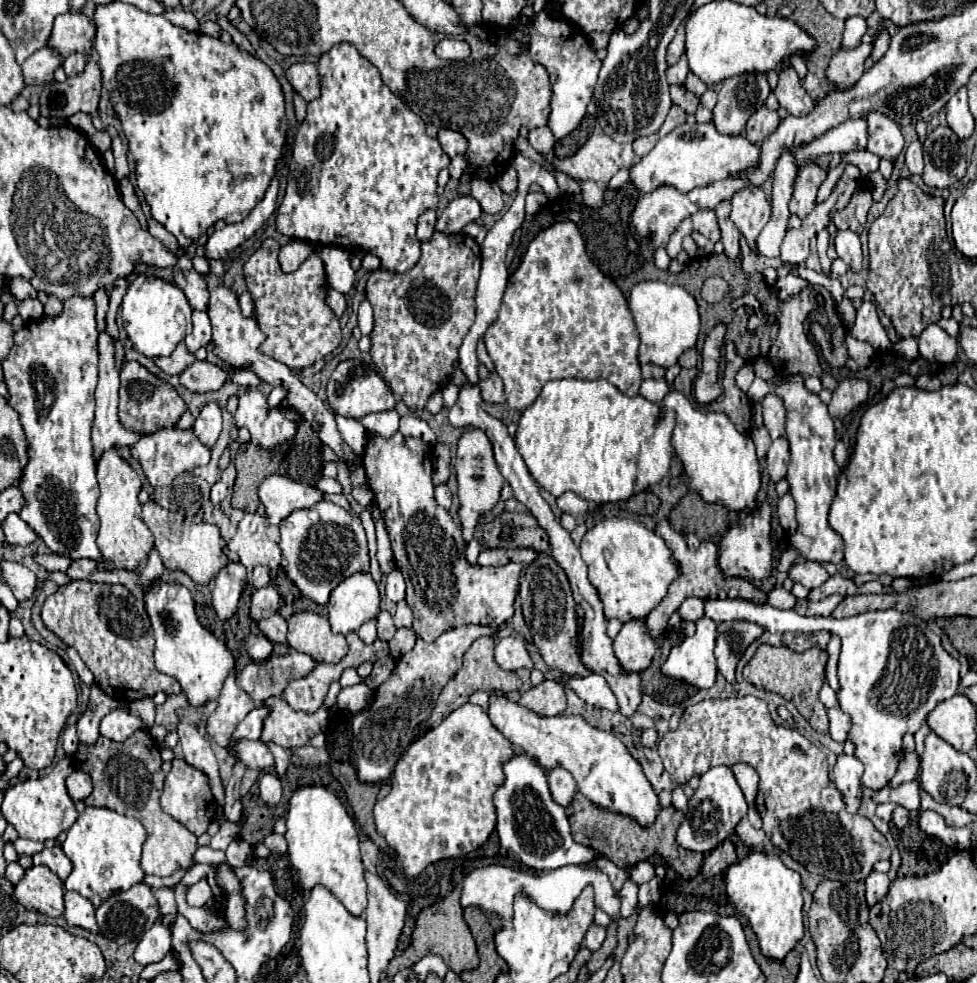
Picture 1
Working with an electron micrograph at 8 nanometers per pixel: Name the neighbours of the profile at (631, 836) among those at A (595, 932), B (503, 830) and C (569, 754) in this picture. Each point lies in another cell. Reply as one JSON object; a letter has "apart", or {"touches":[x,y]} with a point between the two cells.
{"A":"apart","B":{"touches":[571,833]},"C":{"touches":[618,813]}}

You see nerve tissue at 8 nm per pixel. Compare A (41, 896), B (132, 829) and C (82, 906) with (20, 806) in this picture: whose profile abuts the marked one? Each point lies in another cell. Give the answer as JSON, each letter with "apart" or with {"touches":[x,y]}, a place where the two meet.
{"A":"apart","B":{"touches":[73,823]},"C":"apart"}

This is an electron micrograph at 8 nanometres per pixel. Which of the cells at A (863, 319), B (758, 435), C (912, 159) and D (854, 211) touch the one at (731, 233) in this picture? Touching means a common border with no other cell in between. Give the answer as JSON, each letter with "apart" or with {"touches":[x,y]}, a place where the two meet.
{"A":"apart","B":"apart","C":"apart","D":"apart"}

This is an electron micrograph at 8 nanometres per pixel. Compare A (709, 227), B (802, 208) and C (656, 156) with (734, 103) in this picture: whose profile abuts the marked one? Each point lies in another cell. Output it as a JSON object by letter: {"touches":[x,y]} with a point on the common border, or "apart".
{"A":"apart","B":"apart","C":{"touches":[724,133]}}

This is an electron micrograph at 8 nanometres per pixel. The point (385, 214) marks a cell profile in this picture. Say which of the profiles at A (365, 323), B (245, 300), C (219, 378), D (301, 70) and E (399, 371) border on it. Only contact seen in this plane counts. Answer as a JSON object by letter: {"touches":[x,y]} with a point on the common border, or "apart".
{"A":"apart","B":"apart","C":"apart","D":{"touches":[319,82]},"E":{"touches":[409,269]}}

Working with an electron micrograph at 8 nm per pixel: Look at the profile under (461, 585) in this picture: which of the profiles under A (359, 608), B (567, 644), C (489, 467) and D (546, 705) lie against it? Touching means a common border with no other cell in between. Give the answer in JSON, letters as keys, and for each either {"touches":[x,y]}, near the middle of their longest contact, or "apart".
{"A":"apart","B":{"touches":[519,580]},"C":{"touches":[462,534]},"D":"apart"}

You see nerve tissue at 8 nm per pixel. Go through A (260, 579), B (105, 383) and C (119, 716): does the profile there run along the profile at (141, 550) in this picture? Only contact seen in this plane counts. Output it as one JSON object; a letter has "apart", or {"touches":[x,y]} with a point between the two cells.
{"A":"apart","B":{"touches":[105,451]},"C":"apart"}

